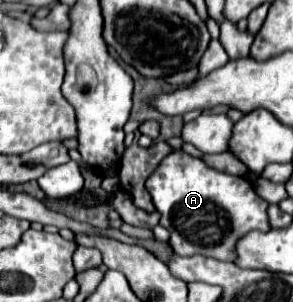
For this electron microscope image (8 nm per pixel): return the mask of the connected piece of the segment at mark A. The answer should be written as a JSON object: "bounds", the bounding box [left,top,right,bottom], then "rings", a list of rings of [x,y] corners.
{"bounds":[147,151,269,261],"rings":[[[175,151],[161,165],[155,169],[155,173],[147,181],[147,191],[153,197],[155,209],[161,213],[161,225],[169,231],[169,243],[173,251],[181,257],[191,257],[191,255],[203,255],[203,257],[213,257],[219,261],[235,261],[237,257],[237,241],[245,237],[251,231],[269,231],[269,215],[267,207],[269,203],[263,201],[255,189],[253,183],[247,181],[245,177],[235,177],[223,171],[217,171],[209,167],[203,159],[191,157],[185,151]]]}

